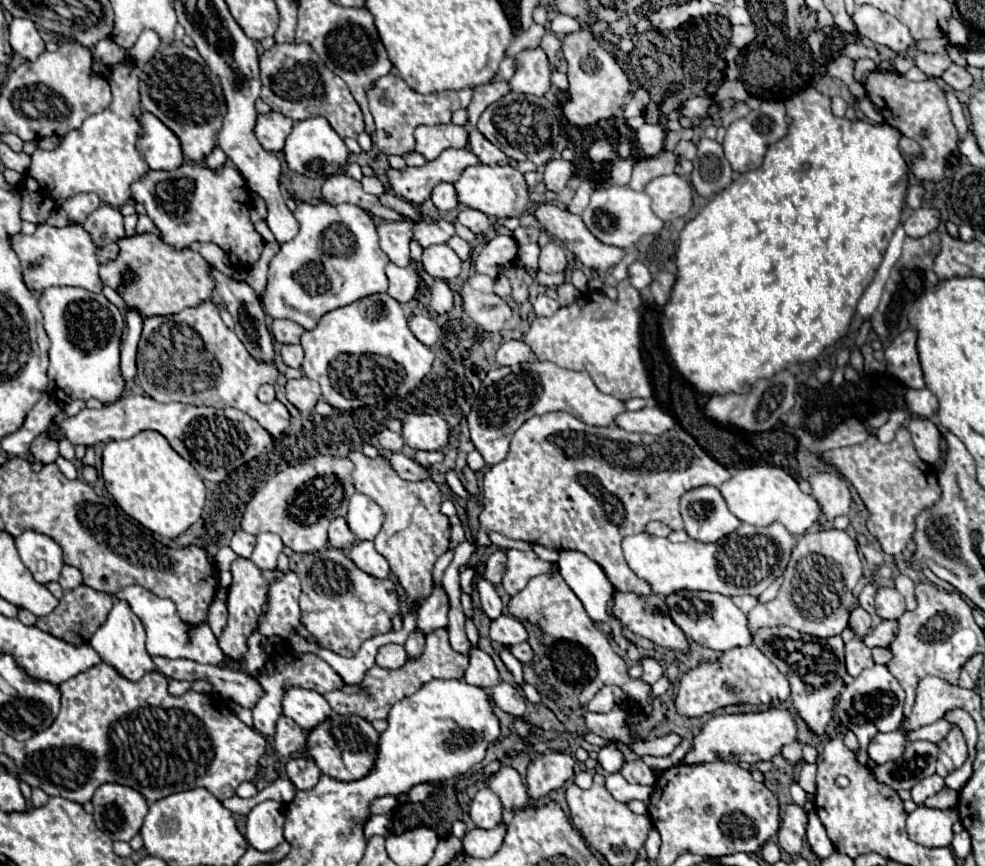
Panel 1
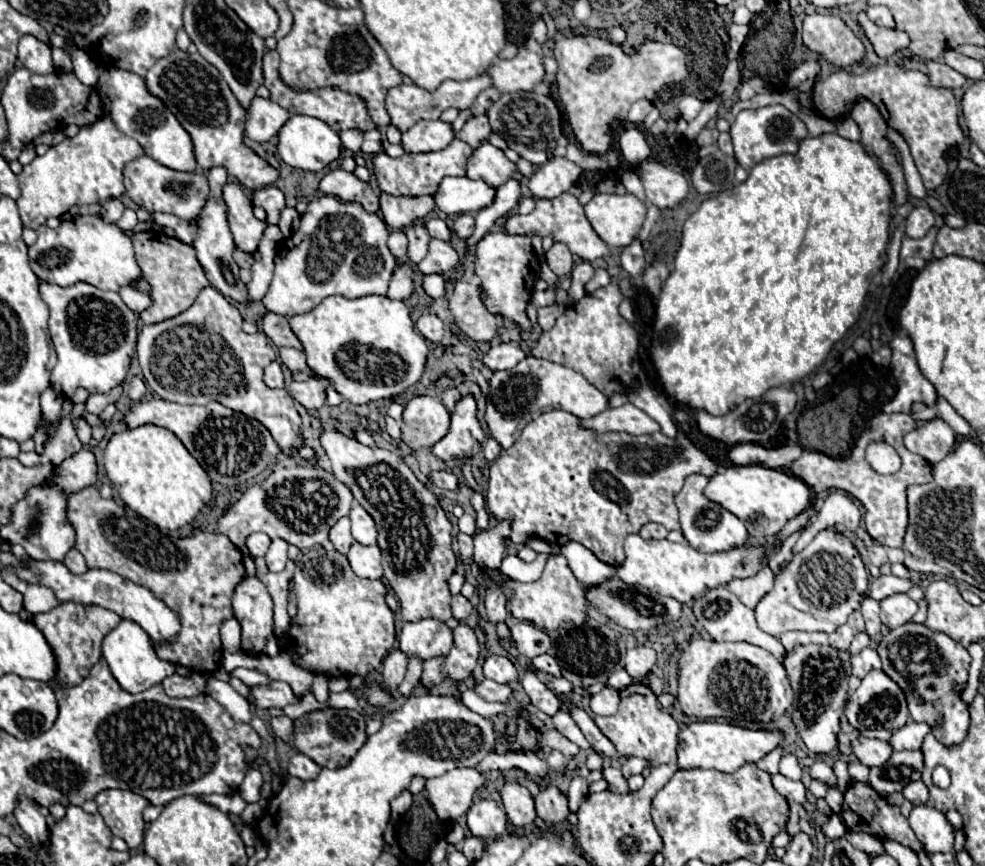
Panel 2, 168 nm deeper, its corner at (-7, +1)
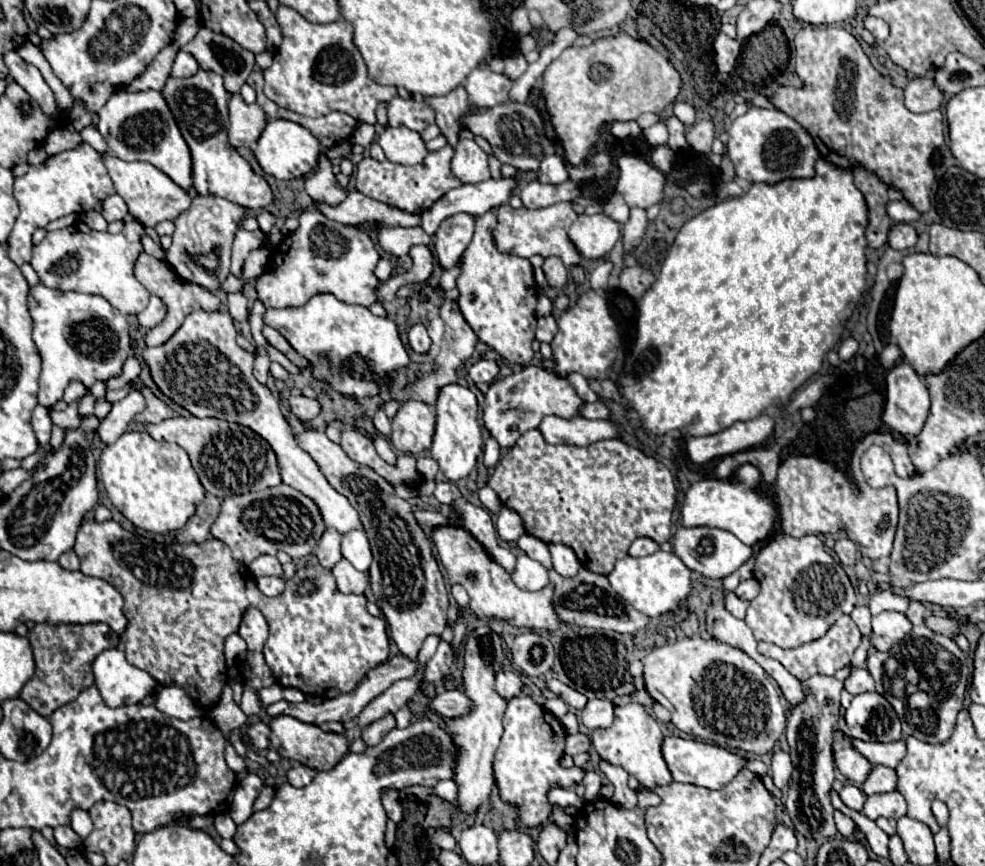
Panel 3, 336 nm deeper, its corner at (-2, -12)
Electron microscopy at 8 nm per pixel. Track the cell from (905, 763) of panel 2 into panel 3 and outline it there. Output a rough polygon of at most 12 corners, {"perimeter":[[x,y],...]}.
{"perimeter":[[873,767],[865,795],[897,791],[895,769]]}

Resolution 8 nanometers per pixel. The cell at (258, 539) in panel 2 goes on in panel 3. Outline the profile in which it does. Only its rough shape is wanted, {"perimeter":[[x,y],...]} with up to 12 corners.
{"perimeter":[[259,555],[249,565],[255,577],[283,577],[281,563],[273,555]]}

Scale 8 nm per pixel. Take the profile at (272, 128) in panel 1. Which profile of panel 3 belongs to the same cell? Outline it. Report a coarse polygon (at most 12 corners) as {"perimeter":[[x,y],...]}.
{"perimeter":[[241,95],[229,101],[229,143],[255,147],[267,115]]}

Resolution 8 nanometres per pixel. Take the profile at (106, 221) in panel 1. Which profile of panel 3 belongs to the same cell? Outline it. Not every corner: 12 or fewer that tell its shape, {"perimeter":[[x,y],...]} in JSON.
{"perimeter":[[115,193],[101,203],[107,223],[127,215],[125,201]]}

